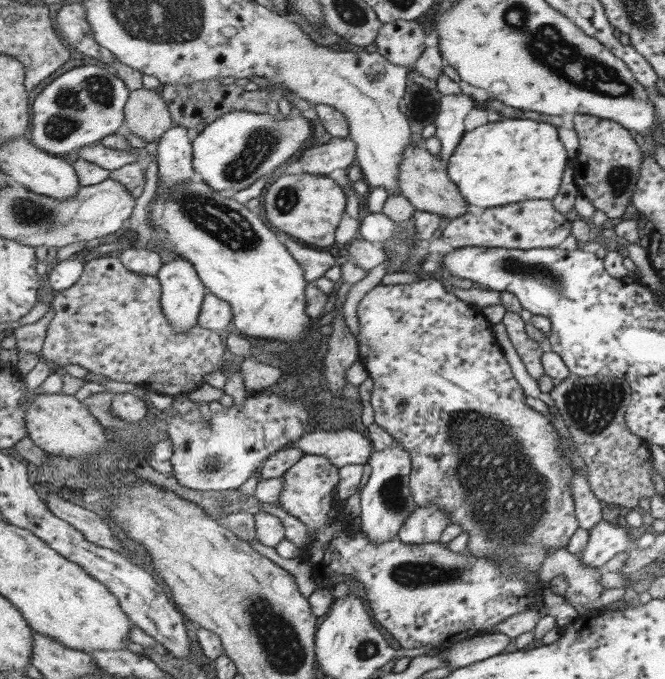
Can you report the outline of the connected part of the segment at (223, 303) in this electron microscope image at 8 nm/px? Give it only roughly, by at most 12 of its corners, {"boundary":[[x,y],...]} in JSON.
{"boundary":[[216,294],[204,298],[198,324],[210,331],[233,329],[232,306]]}

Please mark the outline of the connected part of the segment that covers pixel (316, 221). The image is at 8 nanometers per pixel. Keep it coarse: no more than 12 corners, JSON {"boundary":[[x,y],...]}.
{"boundary":[[287,174],[265,196],[269,220],[321,248],[336,242],[345,189]]}

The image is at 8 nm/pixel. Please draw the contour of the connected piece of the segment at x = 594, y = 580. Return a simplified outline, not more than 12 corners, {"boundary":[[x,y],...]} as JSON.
{"boundary":[[565,547],[551,553],[540,570],[547,583],[568,582],[565,598],[578,615],[592,613],[606,591],[598,568]]}

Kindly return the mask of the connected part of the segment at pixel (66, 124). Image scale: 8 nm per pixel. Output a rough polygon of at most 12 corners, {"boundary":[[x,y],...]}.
{"boundary":[[109,66],[72,68],[33,103],[50,156],[125,125],[131,94]]}

